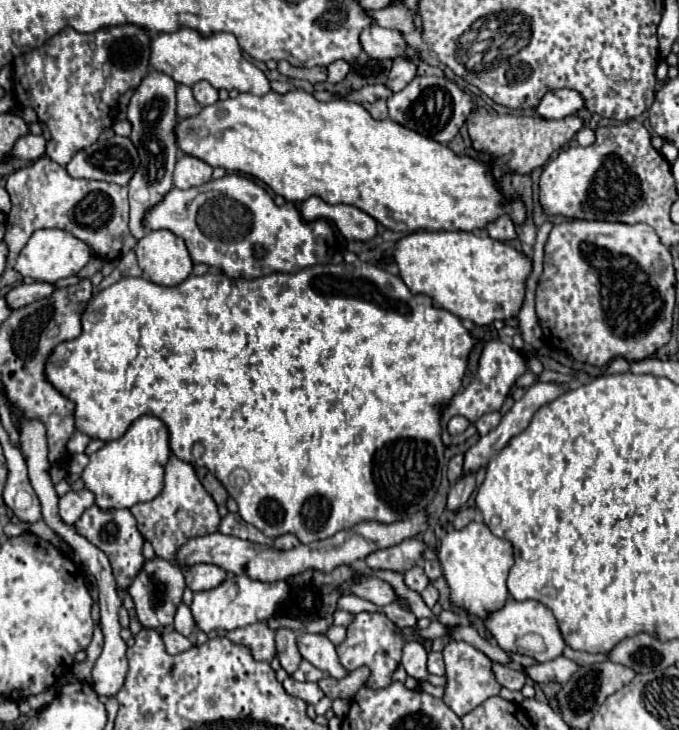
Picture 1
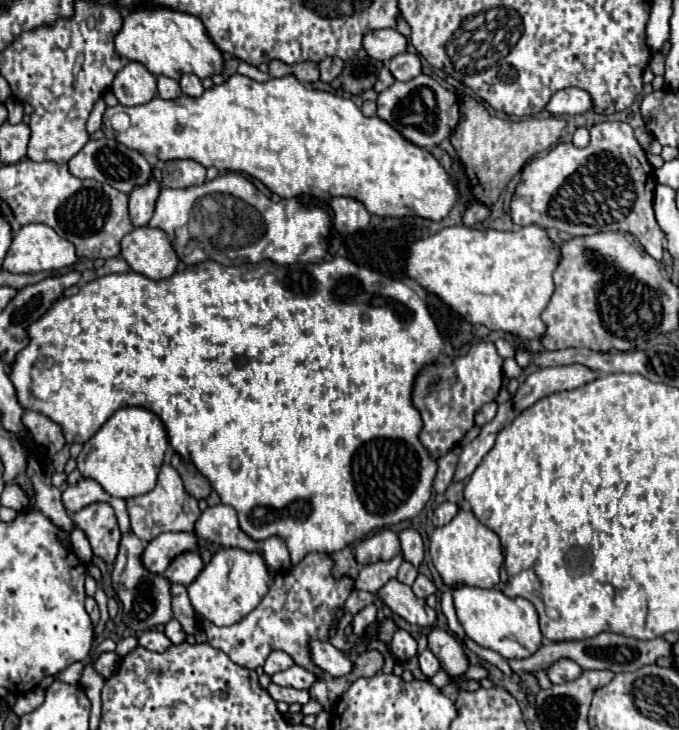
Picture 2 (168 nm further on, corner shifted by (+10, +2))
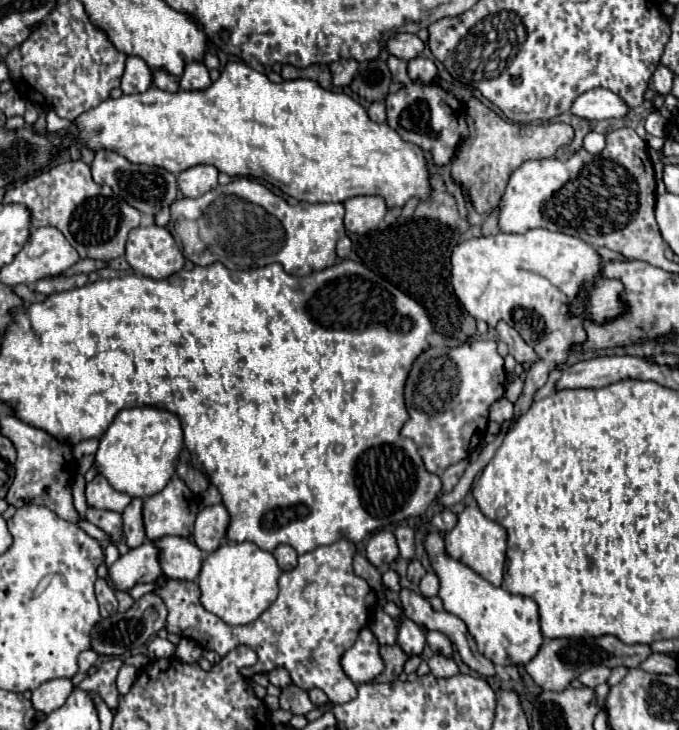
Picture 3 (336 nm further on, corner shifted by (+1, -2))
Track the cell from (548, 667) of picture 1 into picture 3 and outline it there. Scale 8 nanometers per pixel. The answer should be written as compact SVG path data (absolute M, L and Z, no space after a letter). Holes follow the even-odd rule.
M592 667L592 669L588 669L586 673L582 673L578 679L586 685L586 687L596 687L596 685L600 685L600 683L606 683L608 681L608 677L610 677L610 669L606 669L606 667Z

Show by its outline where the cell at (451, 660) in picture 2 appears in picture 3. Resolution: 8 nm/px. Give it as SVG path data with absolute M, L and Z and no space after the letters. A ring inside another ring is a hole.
M428 631L426 633L426 643L430 645L430 649L434 653L440 653L444 657L452 657L452 643L450 643L450 639L444 633L440 633L440 631Z

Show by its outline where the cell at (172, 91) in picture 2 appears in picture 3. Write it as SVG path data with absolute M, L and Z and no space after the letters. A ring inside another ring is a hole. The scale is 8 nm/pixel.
M154 69L152 71L152 81L158 89L166 89L170 93L176 93L178 91L178 79L170 73L166 73L164 69Z

